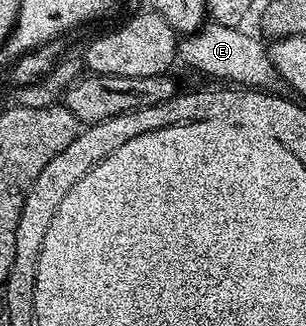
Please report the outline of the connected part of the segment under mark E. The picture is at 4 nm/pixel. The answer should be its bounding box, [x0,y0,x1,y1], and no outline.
[177,24,277,88]

